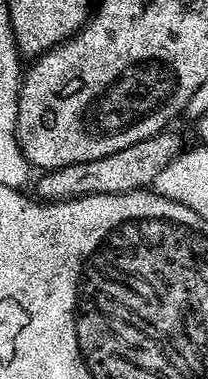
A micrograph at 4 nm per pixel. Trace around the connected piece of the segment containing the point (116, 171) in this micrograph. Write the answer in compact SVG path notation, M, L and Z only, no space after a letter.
M167 128L156 136L148 136L148 140L128 144L128 148L120 148L120 152L112 152L112 156L104 156L100 160L68 164L59 170L47 170L38 182L37 197L42 200L61 200L80 194L119 194L125 190L153 187L154 178L160 176L161 170L172 164L174 157L184 149L181 136L172 131L173 129Z

